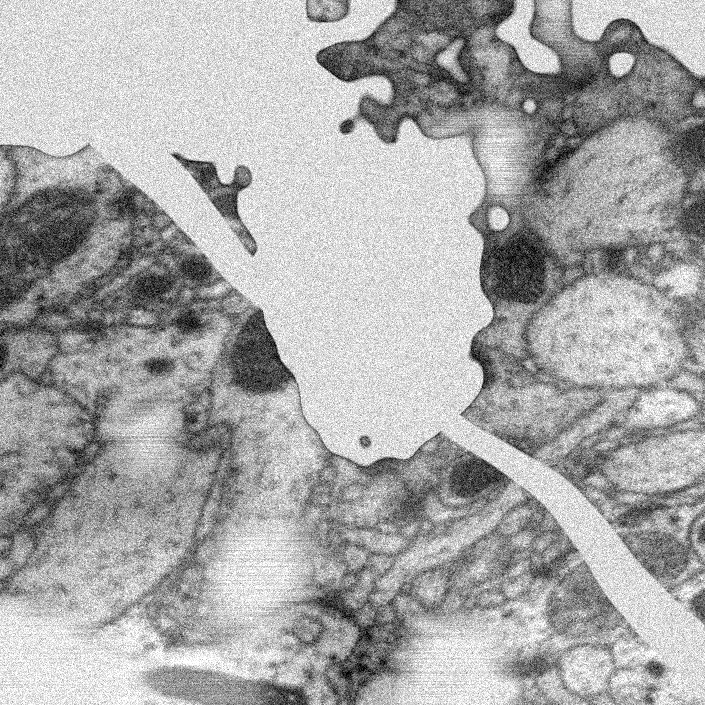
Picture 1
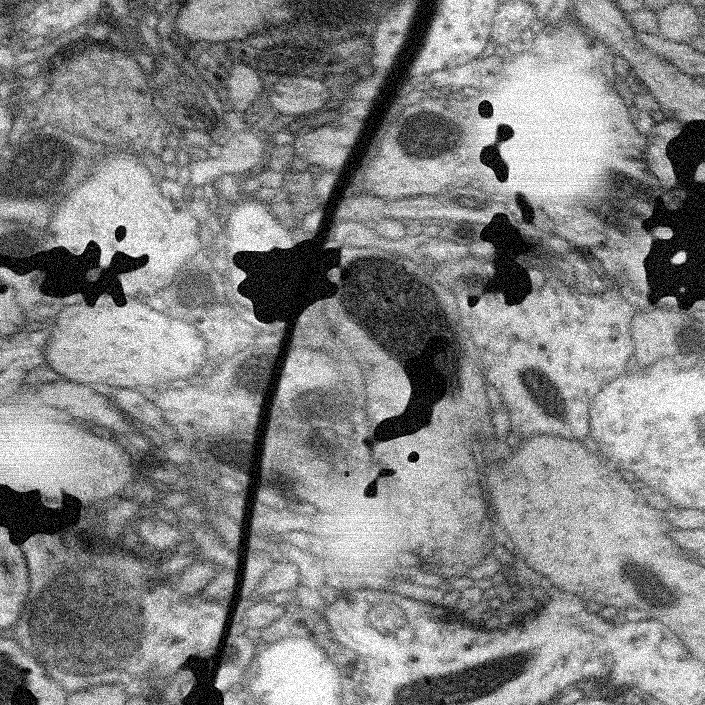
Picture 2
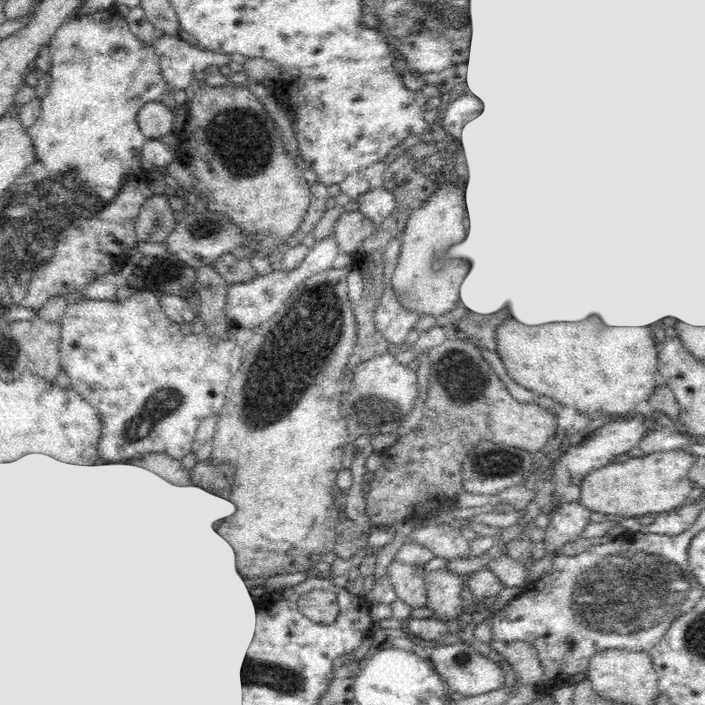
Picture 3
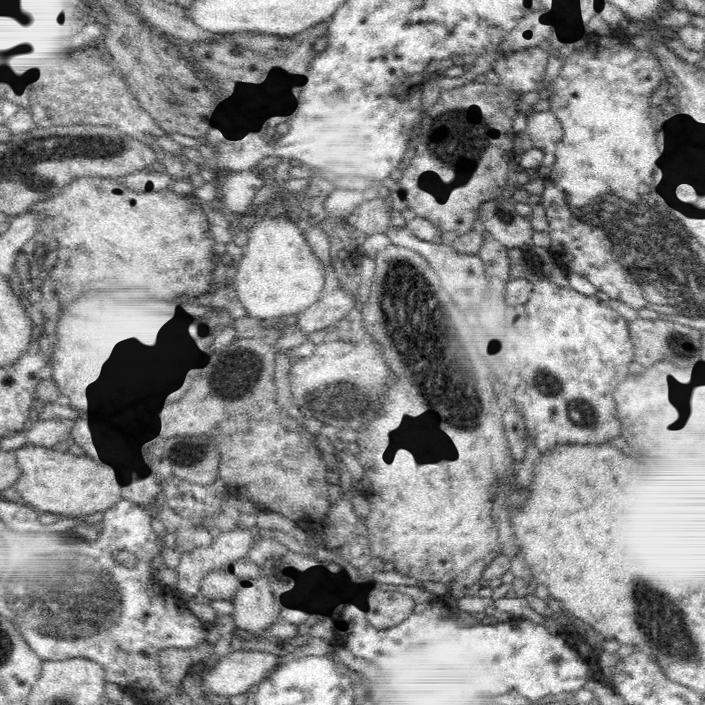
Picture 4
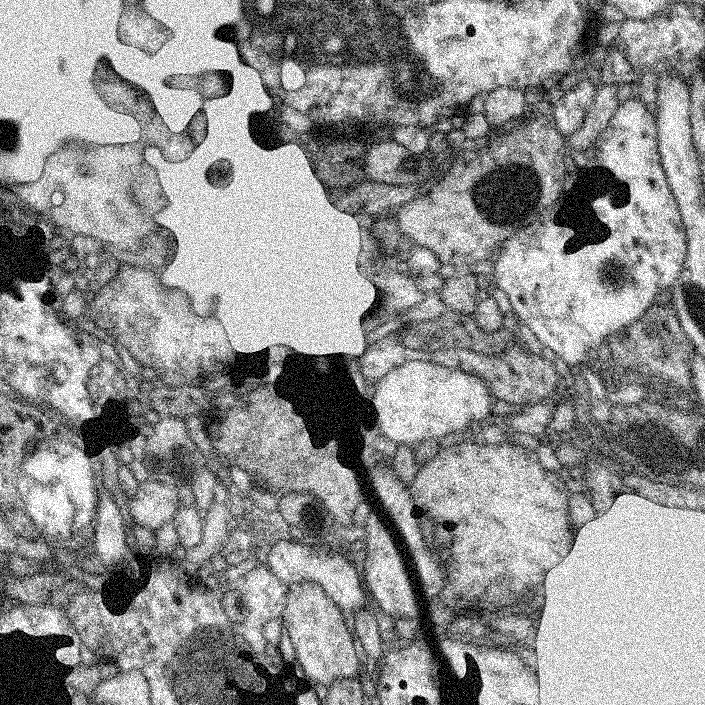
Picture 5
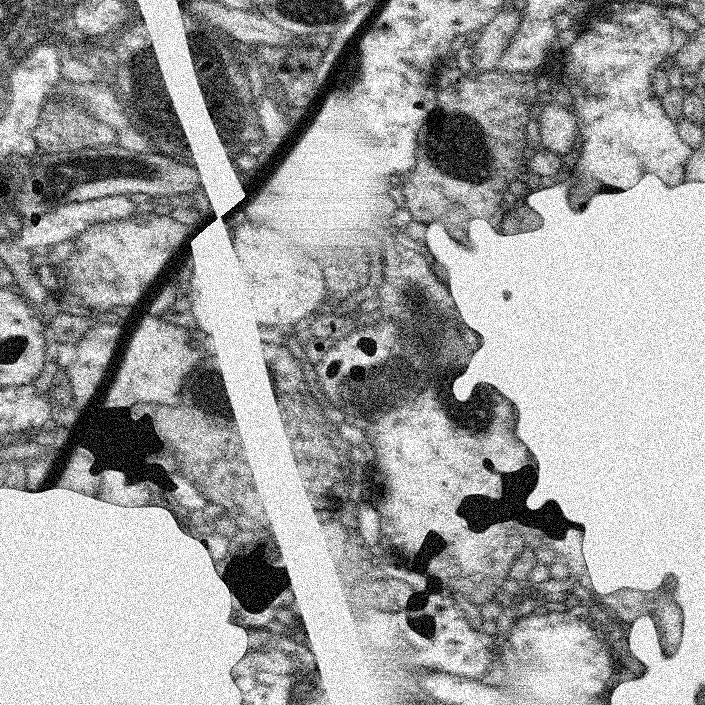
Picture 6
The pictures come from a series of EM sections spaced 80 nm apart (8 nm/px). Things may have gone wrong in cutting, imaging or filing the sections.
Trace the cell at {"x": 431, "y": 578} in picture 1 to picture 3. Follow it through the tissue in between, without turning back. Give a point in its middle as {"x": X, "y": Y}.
{"x": 443, "y": 589}

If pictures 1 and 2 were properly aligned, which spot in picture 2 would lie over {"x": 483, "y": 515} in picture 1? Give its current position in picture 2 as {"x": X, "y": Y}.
{"x": 234, "y": 497}

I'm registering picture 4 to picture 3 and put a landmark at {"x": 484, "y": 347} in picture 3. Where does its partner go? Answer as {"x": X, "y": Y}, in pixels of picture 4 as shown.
{"x": 214, "y": 342}

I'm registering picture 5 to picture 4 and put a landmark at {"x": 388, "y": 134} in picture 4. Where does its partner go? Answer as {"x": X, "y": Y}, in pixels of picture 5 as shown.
{"x": 538, "y": 256}

